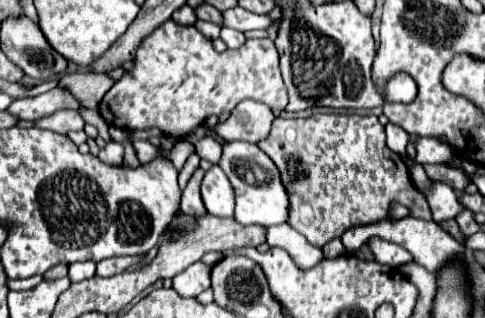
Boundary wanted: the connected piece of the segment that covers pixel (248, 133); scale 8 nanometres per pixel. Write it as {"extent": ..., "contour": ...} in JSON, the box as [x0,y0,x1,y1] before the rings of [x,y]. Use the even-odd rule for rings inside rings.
{"extent":[212,99,274,143],"contour":[[[244,99],[234,107],[230,119],[212,127],[212,131],[224,141],[238,139],[258,143],[258,139],[264,139],[268,135],[272,121],[274,115],[268,105],[254,99]]]}

